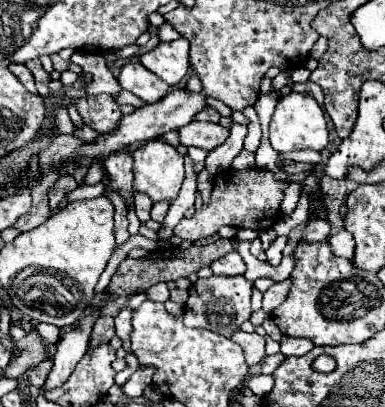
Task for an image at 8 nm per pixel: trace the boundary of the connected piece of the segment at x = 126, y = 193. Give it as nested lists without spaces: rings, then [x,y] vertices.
[[[122,150],[116,154],[110,154],[104,160],[104,168],[106,168],[106,176],[108,176],[108,190],[118,192],[124,202],[126,208],[130,210],[134,206],[134,174],[132,174],[132,160],[130,160],[130,150]]]

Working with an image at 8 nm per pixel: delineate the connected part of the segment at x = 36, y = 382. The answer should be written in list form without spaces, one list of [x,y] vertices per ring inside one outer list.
[[[44,360],[44,362],[36,364],[36,366],[28,372],[30,384],[32,384],[32,386],[42,386],[42,384],[46,382],[46,376],[48,376],[50,368],[52,368],[52,360]]]

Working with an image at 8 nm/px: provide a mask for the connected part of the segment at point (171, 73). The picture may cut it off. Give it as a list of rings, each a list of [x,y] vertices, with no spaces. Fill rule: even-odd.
[[[178,38],[174,42],[160,42],[154,50],[142,54],[140,62],[166,84],[176,86],[190,68],[188,44],[184,38]]]

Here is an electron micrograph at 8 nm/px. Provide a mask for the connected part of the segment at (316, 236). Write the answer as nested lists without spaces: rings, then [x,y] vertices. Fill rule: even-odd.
[[[310,218],[304,228],[304,240],[326,240],[330,234],[330,224],[324,218]]]

